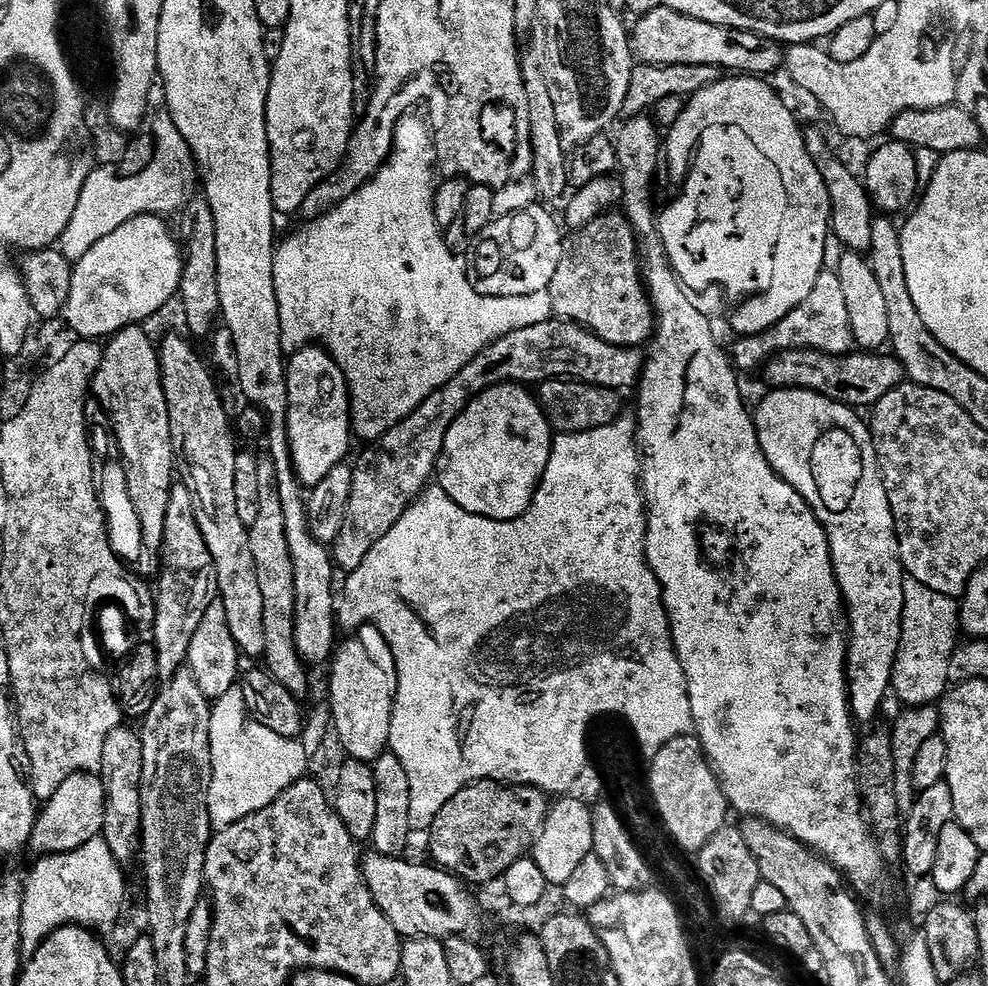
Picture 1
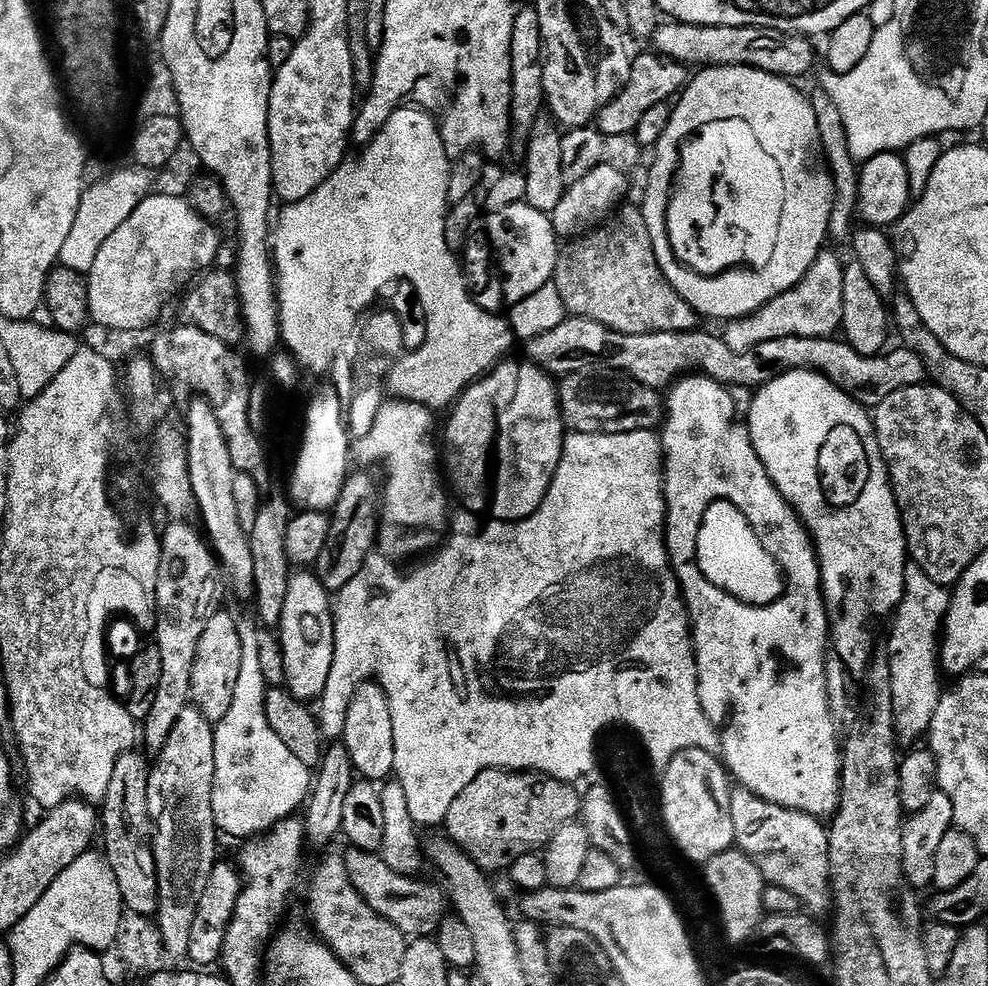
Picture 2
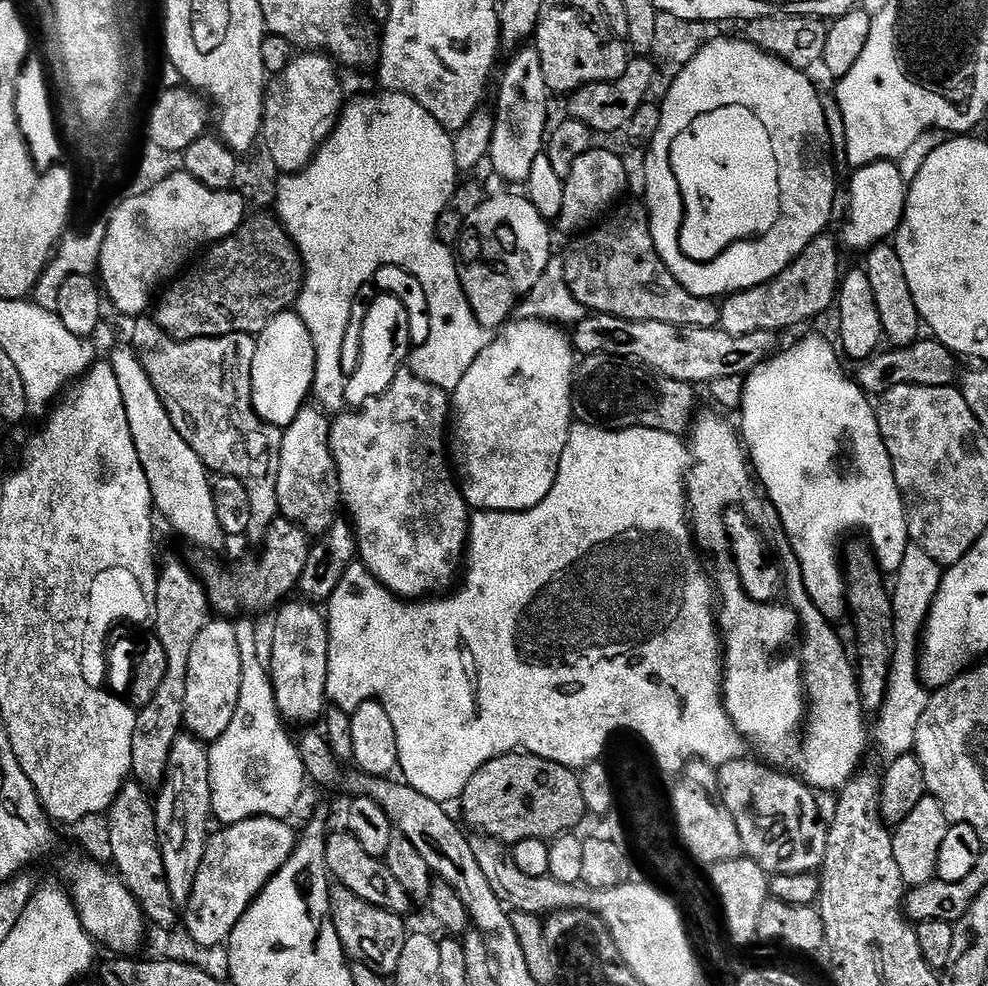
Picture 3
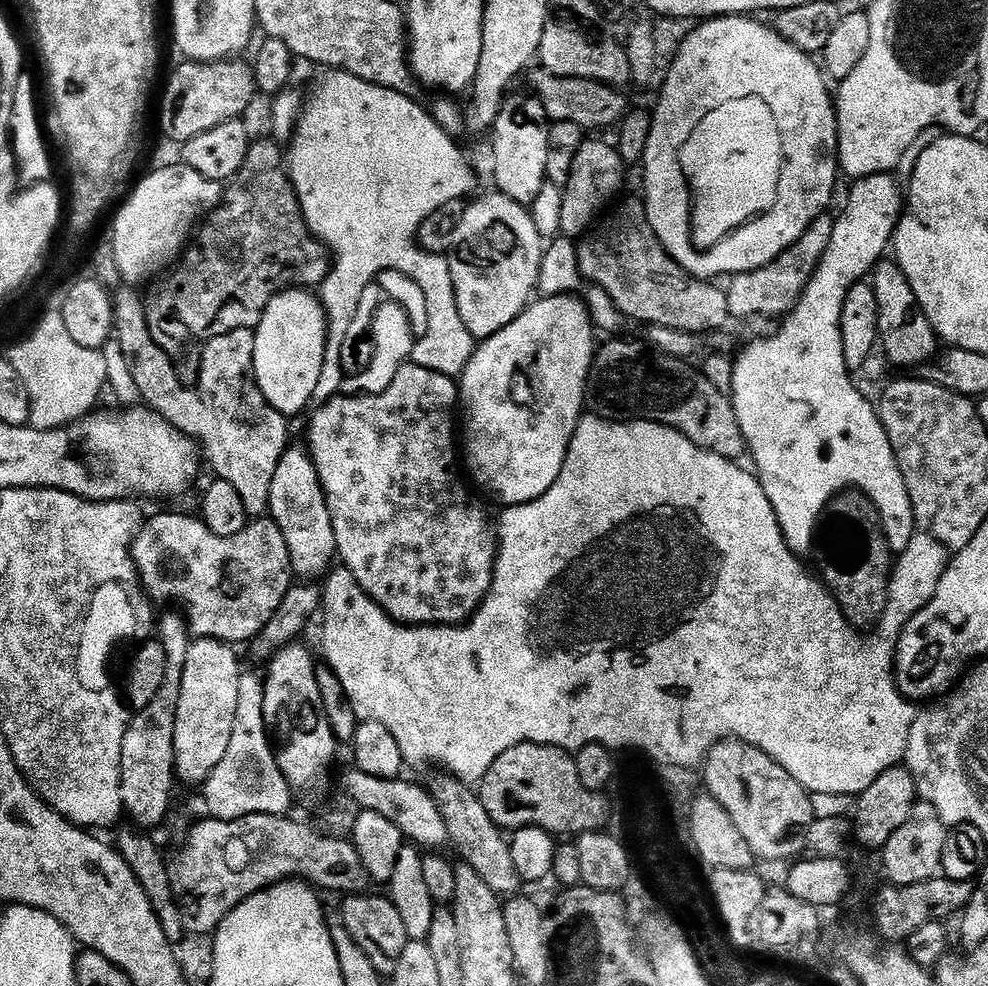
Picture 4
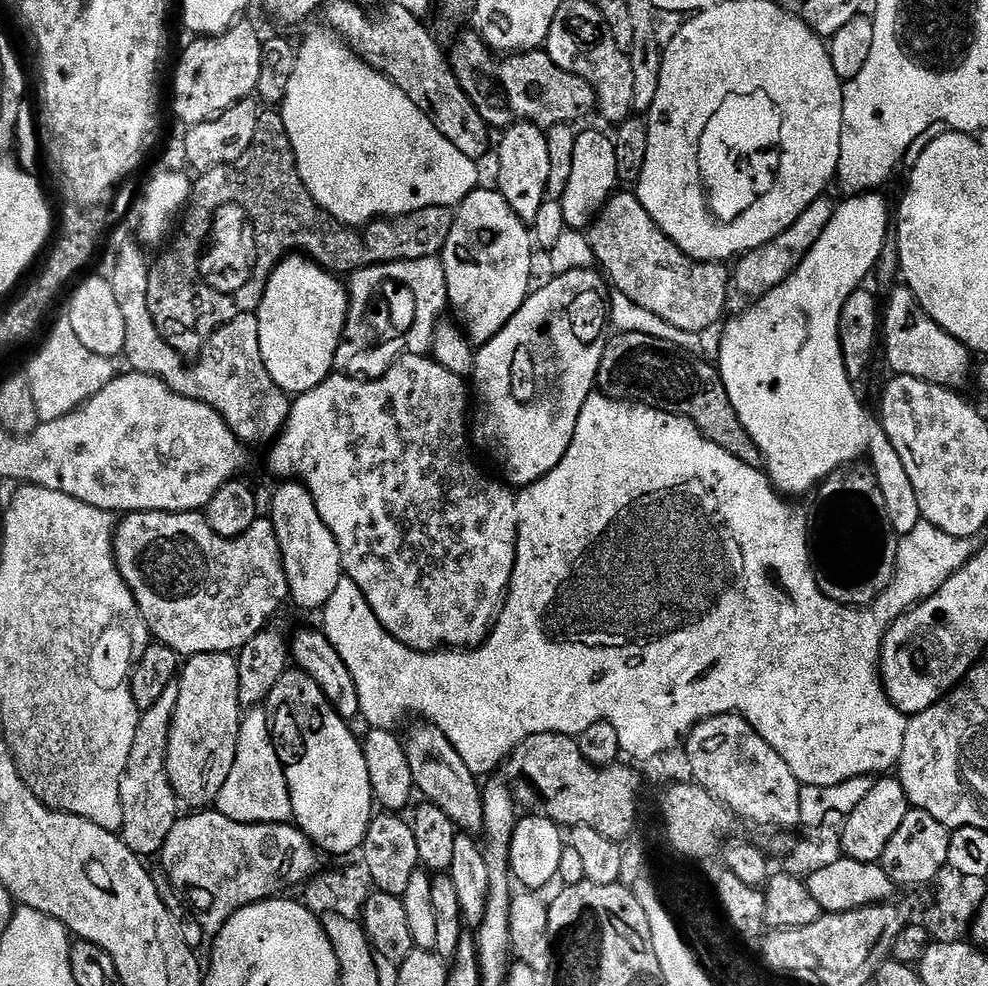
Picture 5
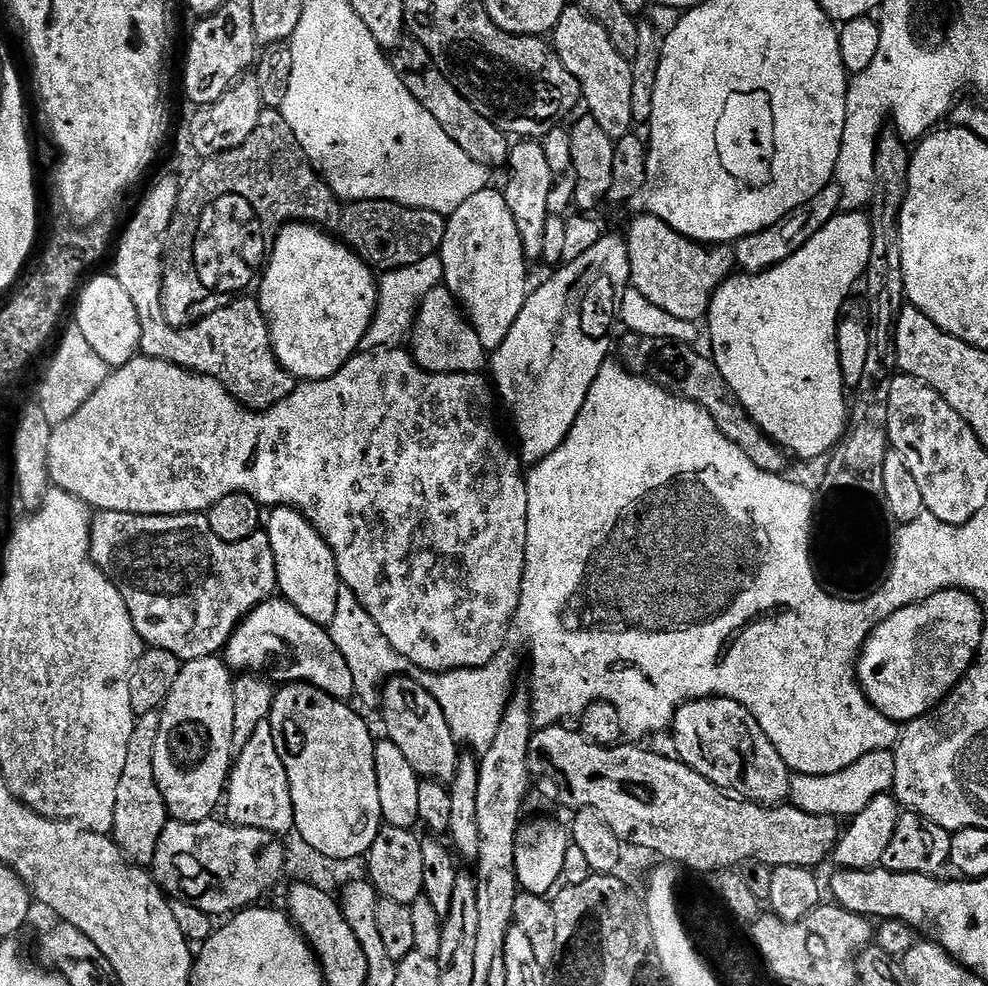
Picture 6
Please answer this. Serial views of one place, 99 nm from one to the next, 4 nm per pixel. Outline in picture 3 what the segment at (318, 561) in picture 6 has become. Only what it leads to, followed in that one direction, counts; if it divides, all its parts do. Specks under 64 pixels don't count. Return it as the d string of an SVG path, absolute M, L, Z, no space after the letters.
M305 406L292 425L283 429L280 465L278 466L278 506L283 519L303 528L309 537L320 538L329 532L341 511L340 483L330 450L330 420L319 407Z

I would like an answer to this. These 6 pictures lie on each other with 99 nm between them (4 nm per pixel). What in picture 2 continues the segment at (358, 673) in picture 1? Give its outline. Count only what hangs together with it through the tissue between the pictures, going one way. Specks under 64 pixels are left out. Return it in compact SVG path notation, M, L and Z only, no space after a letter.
M364 682L360 688L351 693L348 701L348 710L344 714L344 734L342 742L346 750L350 750L350 758L357 773L368 782L384 782L394 773L394 718L390 714L390 702L388 696L375 682Z

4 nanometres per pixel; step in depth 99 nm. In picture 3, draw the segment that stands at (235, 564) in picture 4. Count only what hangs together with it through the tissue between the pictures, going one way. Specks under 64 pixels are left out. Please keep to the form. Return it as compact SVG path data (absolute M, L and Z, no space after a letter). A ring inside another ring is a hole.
M278 518L270 526L262 542L261 548L264 549L260 552L260 564L240 564L237 568L223 568L220 564L205 566L202 583L208 590L209 605L215 611L217 608L220 611L217 613L220 614L236 612L239 608L244 611L241 612L244 614L260 612L263 608L275 609L281 601L291 597L297 591L302 570L306 570L309 547L310 537L303 528L299 528L289 520ZM283 596L288 597L283 598Z

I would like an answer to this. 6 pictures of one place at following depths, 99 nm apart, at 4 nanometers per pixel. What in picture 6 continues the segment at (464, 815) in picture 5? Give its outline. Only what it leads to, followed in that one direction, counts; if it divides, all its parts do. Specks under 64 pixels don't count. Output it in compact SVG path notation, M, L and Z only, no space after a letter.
M408 674L393 676L382 689L387 739L402 750L402 755L423 779L451 782L456 777L456 767L462 755L456 735L450 730L450 722L446 722L442 706L438 706L419 679L411 680L410 677Z

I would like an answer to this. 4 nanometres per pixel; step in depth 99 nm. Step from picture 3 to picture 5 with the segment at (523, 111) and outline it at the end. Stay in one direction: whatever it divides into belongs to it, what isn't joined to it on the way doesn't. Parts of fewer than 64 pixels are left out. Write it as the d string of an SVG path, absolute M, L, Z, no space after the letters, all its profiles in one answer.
M527 122L514 124L503 129L501 136L504 137L500 140L500 153L496 156L497 162L500 163L498 190L502 194L502 198L506 198L510 210L514 210L517 218L532 226L538 215L538 210L542 209L544 202L548 200L548 183L550 182L550 146L548 145L548 137L545 129L541 128L540 125Z

